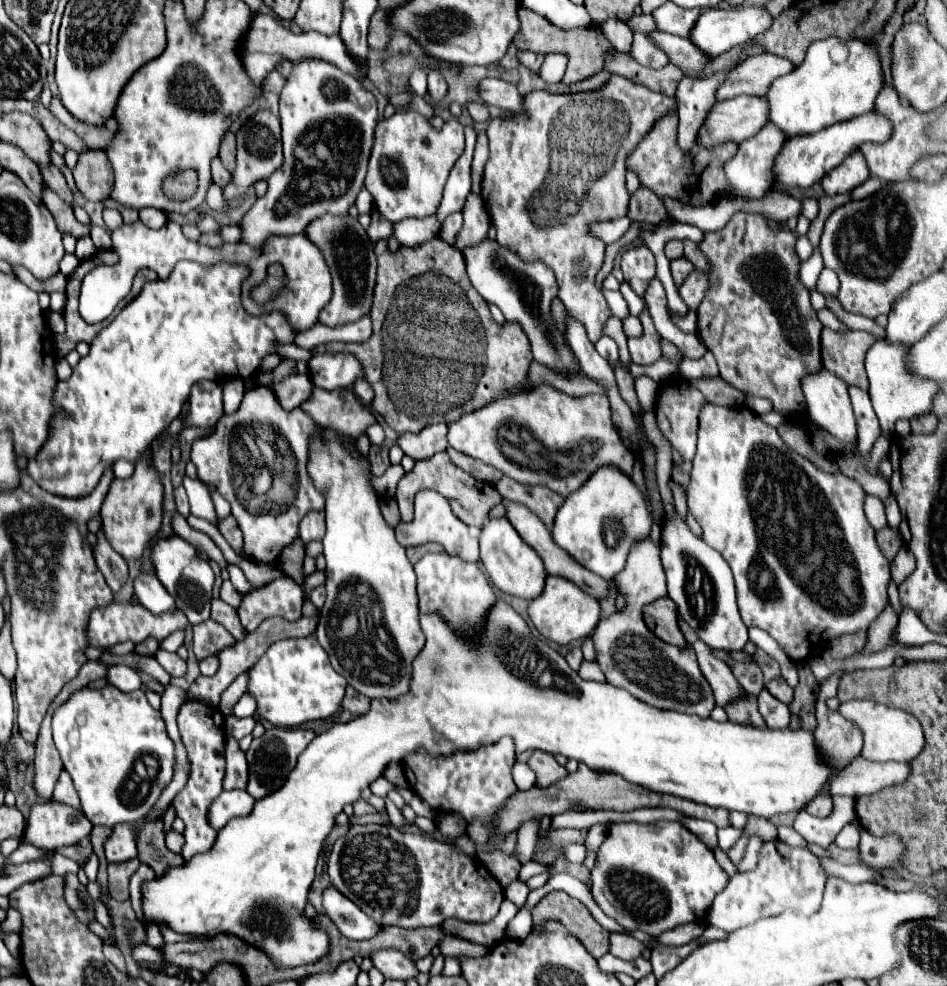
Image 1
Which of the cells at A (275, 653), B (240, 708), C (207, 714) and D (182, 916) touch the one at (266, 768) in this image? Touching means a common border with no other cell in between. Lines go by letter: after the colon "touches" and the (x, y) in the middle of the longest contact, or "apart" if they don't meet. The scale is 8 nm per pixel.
A: touches (282, 726)
B: apart
C: apart
D: touches (294, 766)

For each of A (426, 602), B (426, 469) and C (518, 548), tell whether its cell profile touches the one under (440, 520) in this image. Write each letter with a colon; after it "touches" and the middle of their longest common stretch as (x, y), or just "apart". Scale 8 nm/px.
A: touches (458, 558)
B: touches (443, 498)
C: touches (479, 545)

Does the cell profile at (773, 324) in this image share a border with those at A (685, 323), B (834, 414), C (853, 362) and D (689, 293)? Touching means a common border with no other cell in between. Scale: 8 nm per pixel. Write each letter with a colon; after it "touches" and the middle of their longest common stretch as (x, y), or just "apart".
A: touches (696, 322)
B: touches (802, 390)
C: touches (819, 347)
D: touches (705, 292)

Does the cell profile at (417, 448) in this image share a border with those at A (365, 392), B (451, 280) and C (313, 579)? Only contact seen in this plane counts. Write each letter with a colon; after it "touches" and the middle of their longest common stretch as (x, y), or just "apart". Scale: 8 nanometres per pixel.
A: apart
B: touches (424, 427)
C: apart

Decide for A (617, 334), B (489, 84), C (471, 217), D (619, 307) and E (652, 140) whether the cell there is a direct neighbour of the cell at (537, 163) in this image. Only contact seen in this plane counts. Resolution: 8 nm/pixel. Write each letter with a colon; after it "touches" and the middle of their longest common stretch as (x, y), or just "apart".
A: touches (605, 324)
B: touches (522, 108)
C: touches (486, 209)
D: touches (606, 302)
E: touches (646, 135)

